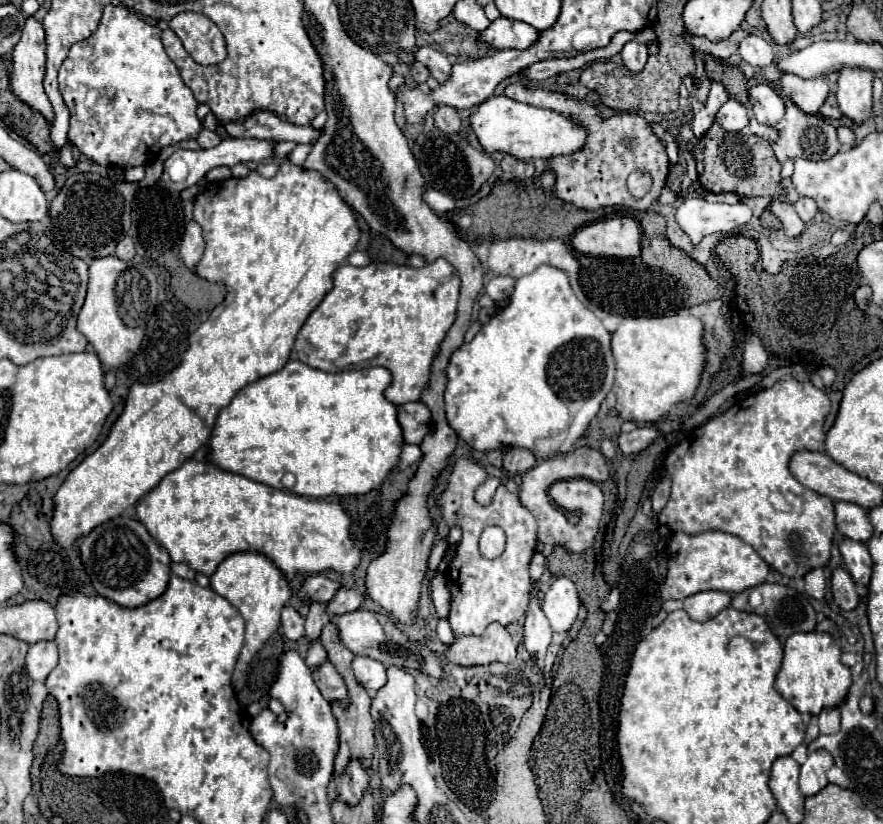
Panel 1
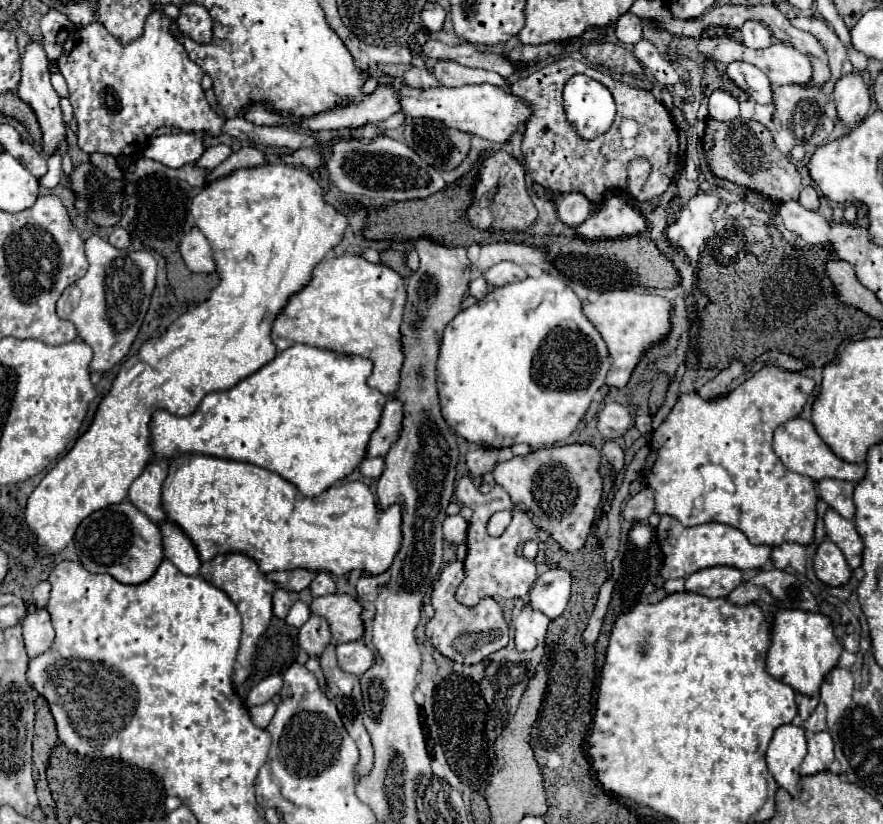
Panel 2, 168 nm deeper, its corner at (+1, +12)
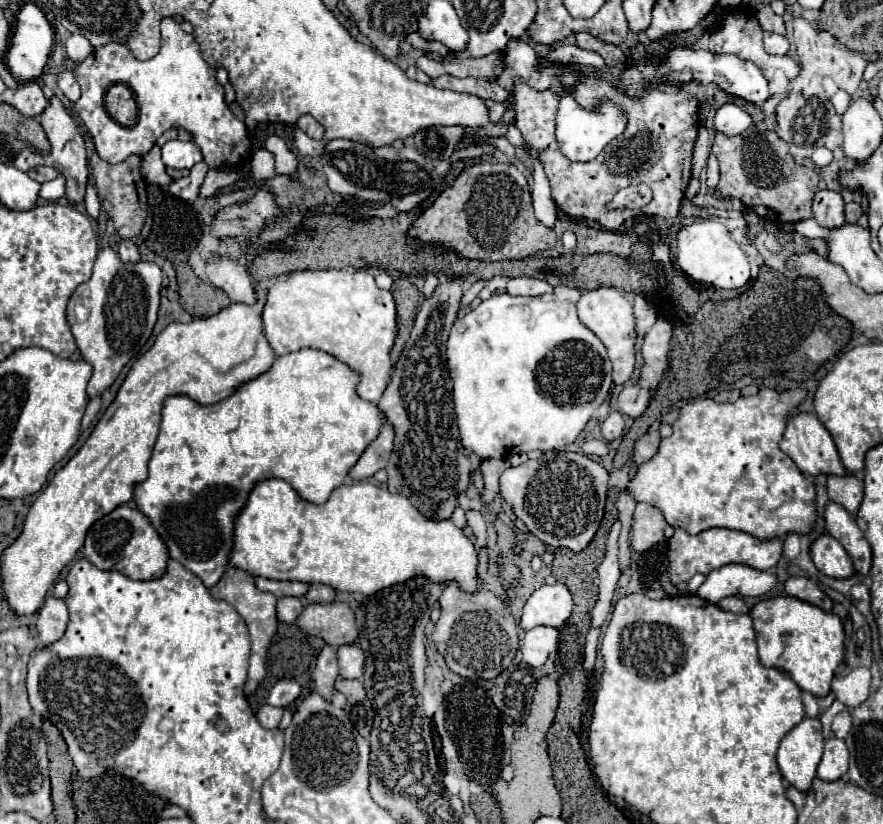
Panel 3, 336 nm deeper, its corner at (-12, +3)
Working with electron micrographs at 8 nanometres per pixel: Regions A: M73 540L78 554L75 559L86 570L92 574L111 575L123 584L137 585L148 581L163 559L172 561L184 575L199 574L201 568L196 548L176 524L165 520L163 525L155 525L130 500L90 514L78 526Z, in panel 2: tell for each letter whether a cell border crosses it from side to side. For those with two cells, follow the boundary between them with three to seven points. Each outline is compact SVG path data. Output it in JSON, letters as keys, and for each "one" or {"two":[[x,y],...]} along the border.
{"A":{"two":[[159,526],[164,547],[162,552],[165,558]]}}

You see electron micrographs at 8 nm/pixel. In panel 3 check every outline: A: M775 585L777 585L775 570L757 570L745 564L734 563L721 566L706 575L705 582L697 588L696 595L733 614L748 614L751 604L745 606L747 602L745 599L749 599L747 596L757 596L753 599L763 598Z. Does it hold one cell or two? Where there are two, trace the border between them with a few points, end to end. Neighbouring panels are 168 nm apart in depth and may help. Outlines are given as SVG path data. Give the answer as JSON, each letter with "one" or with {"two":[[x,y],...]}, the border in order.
{"A":{"two":[[745,598],[728,595],[719,599],[716,603]]}}

